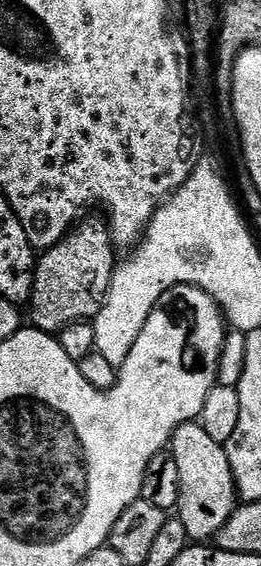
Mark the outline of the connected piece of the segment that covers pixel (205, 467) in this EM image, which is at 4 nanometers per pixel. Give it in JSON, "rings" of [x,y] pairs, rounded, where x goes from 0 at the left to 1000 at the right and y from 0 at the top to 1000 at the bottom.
{"rings":[[[766,744],[705,746],[667,763],[655,799],[670,806],[670,820],[686,820],[693,843],[674,913],[701,919],[701,928],[716,931],[724,949],[743,959],[797,959],[828,952],[835,940],[885,919],[893,903],[916,892],[908,857],[870,799],[851,783],[808,777],[808,770],[778,763]]]}

